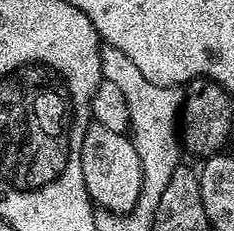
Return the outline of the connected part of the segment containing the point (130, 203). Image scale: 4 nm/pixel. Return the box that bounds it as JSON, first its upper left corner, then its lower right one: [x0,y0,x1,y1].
[81,123,143,214]

